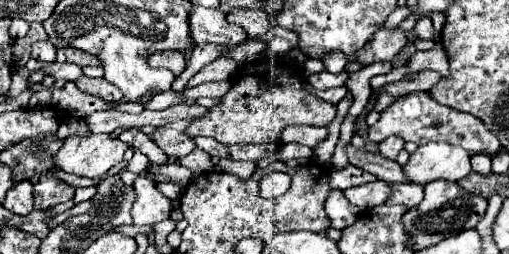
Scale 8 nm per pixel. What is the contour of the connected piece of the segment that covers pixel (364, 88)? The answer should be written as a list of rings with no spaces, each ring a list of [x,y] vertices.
[[[376,61],[376,63],[366,65],[358,73],[350,73],[350,77],[346,81],[346,87],[352,91],[354,103],[352,103],[352,107],[350,107],[348,113],[354,113],[354,117],[362,113],[362,109],[366,107],[366,103],[368,103],[368,99],[372,95],[370,79],[374,75],[378,75],[378,73],[388,73],[390,69],[392,69],[392,63],[390,61]]]

